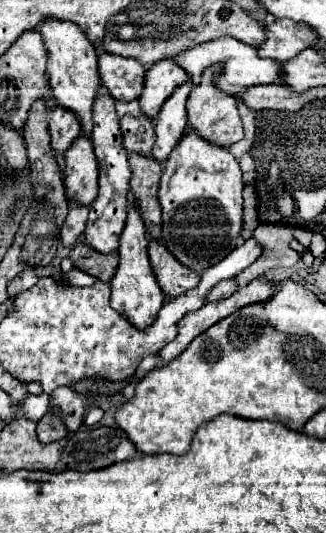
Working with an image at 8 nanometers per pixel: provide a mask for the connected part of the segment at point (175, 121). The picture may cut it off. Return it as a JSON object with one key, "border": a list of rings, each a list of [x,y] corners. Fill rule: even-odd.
{"border":[[[192,80],[176,86],[172,96],[162,104],[158,116],[154,118],[156,142],[152,148],[152,156],[158,162],[164,162],[168,158],[168,154],[172,152],[176,142],[182,138],[182,134],[188,126],[186,100],[188,100],[190,90],[192,90]]]}

